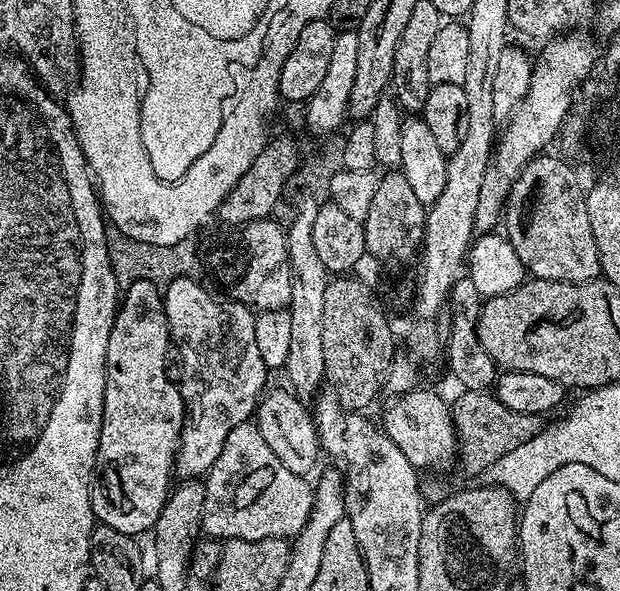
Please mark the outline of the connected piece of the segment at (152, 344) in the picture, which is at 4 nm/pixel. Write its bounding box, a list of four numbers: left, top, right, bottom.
[92,281,184,535]

